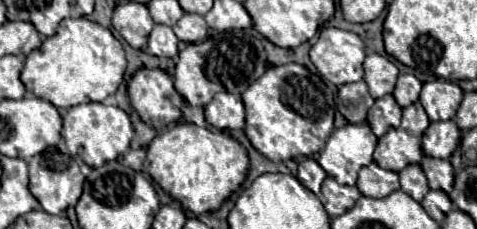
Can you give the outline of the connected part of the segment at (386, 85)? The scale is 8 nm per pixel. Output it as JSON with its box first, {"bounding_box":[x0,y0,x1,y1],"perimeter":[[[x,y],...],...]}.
{"bounding_box":[363,54,399,98],"perimeter":[[[369,54],[365,58],[363,68],[365,68],[365,82],[367,82],[373,98],[381,98],[381,96],[393,92],[399,70],[391,60],[387,60],[379,54]]]}

